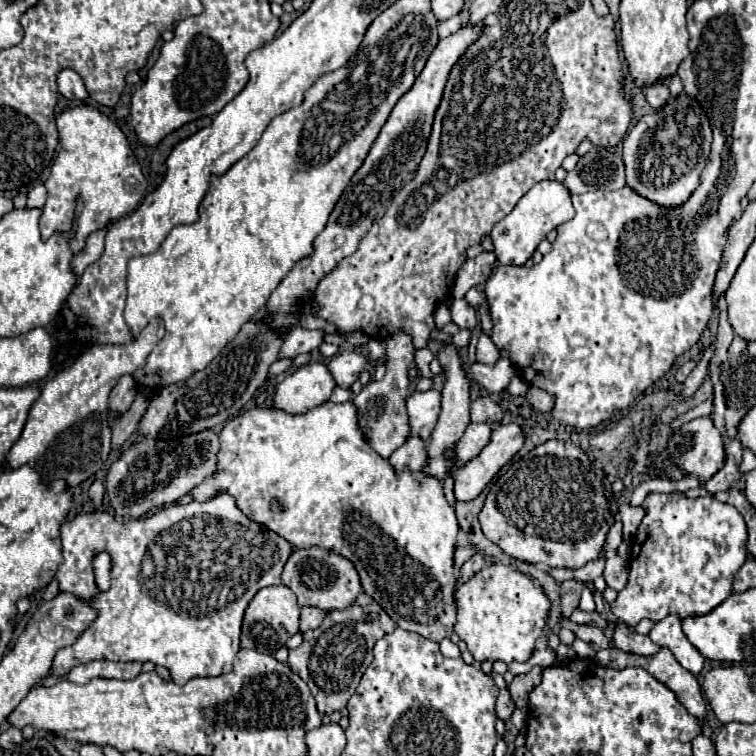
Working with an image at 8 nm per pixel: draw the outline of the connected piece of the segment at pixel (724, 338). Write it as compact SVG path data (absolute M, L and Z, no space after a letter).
M725 296L719 297L716 307L718 308L720 314L714 360L718 364L722 364L728 360L727 351L732 343L735 333L733 332L733 329L728 321Z

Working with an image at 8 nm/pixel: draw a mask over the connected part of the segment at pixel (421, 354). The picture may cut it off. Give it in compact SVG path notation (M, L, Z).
M421 348L421 350L415 350L415 364L417 368L421 370L421 376L425 378L435 378L429 370L429 362L433 360L433 354L427 350L427 348Z

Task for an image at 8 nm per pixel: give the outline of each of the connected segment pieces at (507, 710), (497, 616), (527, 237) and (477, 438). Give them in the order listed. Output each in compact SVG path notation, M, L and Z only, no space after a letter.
M505 688L505 690L501 690L501 692L499 692L497 704L495 704L495 714L497 714L497 718L501 718L503 722L507 722L513 710L515 710L515 704L513 704L513 700L511 700L509 690Z
M505 564L485 566L467 584L461 584L455 590L455 604L455 634L467 644L473 658L477 662L503 660L507 664L529 660L551 608L547 594L533 578Z
M543 180L543 182L535 184L519 200L519 204L503 220L499 220L491 230L491 238L495 244L495 256L497 256L499 264L523 266L531 258L531 254L537 250L539 242L551 230L555 230L559 224L571 220L573 216L575 216L575 208L571 204L571 192L563 182Z
M471 422L467 426L465 434L455 444L457 460L465 464L471 458L475 458L487 446L489 436L491 436L491 426L489 424L475 424L475 422Z

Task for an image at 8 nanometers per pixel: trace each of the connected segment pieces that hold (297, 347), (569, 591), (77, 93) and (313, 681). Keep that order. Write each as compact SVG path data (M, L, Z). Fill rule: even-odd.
M293 328L281 348L281 356L279 358L295 358L297 354L303 352L313 352L317 350L325 340L325 332L323 330L305 330L305 328Z
M565 580L559 586L561 586L561 612L569 618L571 612L577 610L579 606L579 598L585 584L581 580Z
M63 68L57 74L57 88L67 100L85 100L87 98L87 90L83 86L83 80L73 68Z
M373 602L369 606L355 604L343 612L329 612L319 628L303 634L303 644L289 654L289 666L307 682L321 714L333 714L349 702L363 672L373 660L375 642L387 632L393 632L395 626L397 624L389 618L389 614L377 602Z

